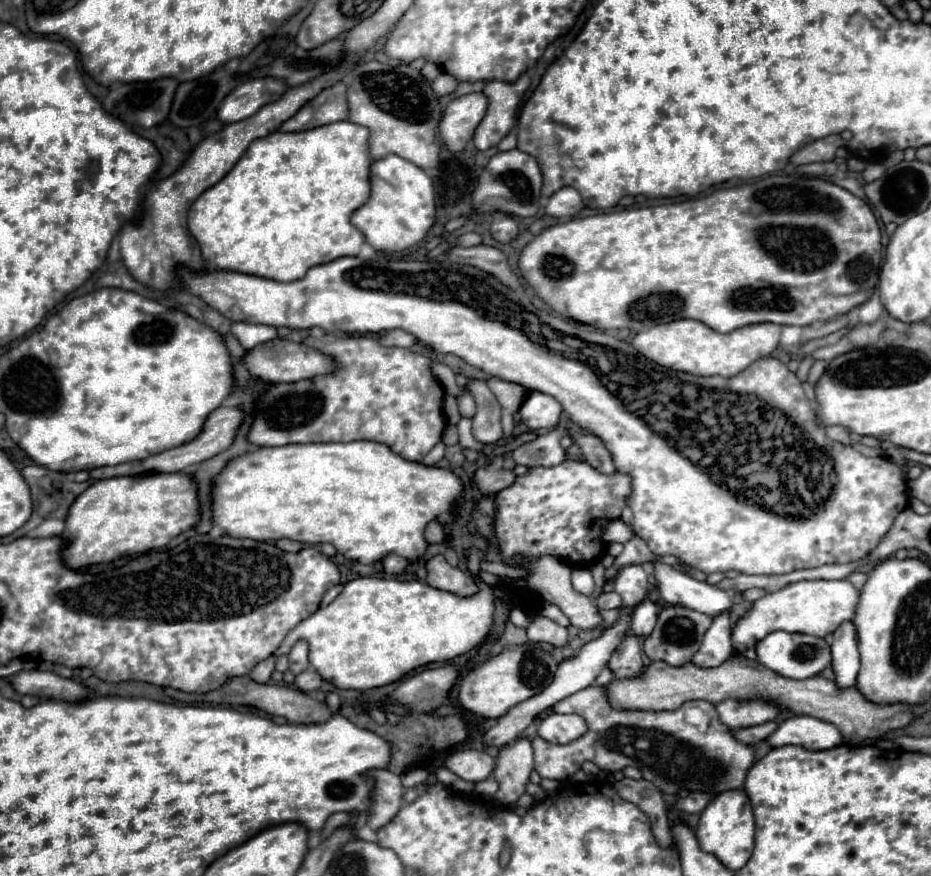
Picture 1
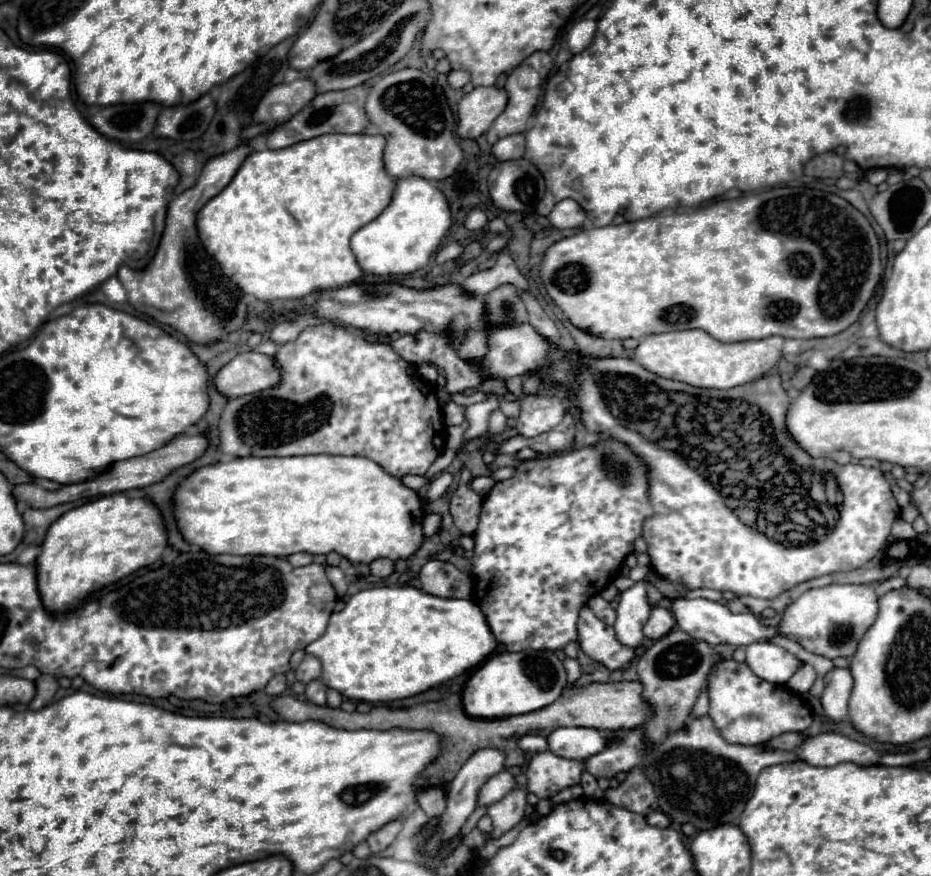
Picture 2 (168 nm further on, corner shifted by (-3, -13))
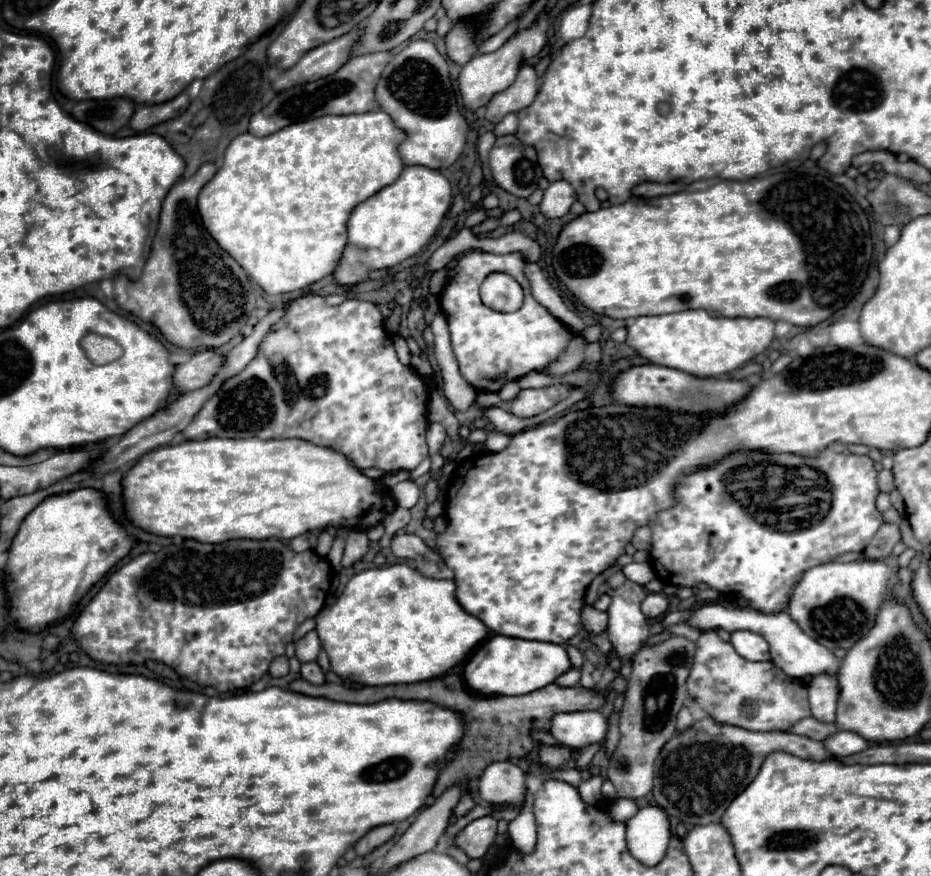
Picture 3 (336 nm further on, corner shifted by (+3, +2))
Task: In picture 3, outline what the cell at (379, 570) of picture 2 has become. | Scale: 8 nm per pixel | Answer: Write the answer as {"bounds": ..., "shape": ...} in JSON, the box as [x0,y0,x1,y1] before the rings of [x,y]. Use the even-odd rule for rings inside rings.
{"bounds":[342,530,370,568],"shape":[[[350,530],[348,538],[346,538],[344,556],[342,556],[342,566],[350,568],[356,560],[360,560],[368,552],[368,544],[370,544],[370,540],[364,530]]]}

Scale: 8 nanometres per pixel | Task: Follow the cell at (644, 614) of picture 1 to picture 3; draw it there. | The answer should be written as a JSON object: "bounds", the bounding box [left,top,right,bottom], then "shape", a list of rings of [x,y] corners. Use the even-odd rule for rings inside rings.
{"bounds":[642,594,668,620],"shape":[[[648,594],[642,602],[642,614],[648,618],[648,620],[654,620],[654,618],[660,618],[664,616],[668,610],[668,600],[664,594]]]}

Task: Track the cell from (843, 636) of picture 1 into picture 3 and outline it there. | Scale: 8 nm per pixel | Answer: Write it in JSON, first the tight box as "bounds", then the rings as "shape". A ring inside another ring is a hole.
{"bounds":[808,676,838,722],"shape":[[[816,676],[808,684],[812,716],[820,722],[834,722],[836,700],[838,700],[838,680],[834,676]]]}

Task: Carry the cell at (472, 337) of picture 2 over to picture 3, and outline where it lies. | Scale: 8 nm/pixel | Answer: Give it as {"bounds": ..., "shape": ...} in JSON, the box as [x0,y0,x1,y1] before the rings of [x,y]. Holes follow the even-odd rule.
{"bounds":[440,250,574,392],"shape":[[[472,250],[464,254],[454,268],[448,270],[446,284],[440,294],[440,310],[448,322],[452,352],[458,360],[460,374],[476,392],[498,392],[506,382],[518,380],[530,372],[540,372],[558,360],[570,338],[574,336],[568,326],[564,326],[556,316],[552,316],[540,302],[534,300],[530,292],[528,278],[524,274],[526,260],[522,252],[492,254],[482,250]],[[492,272],[510,274],[524,290],[524,304],[512,314],[494,312],[480,300],[480,284]]]}

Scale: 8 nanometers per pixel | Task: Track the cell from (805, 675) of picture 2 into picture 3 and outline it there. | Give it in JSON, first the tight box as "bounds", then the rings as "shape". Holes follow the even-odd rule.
{"bounds":[688,604,840,678],"shape":[[[708,604],[692,612],[692,618],[688,620],[690,626],[696,626],[700,630],[716,630],[724,628],[728,632],[734,630],[750,630],[760,636],[764,636],[770,644],[772,652],[772,662],[786,674],[786,676],[796,676],[796,678],[806,678],[806,676],[836,676],[840,668],[840,658],[836,658],[828,648],[812,640],[808,634],[800,630],[800,626],[788,616],[788,612],[778,612],[778,614],[762,614],[758,610],[748,610],[748,608],[726,608],[722,604]]]}

